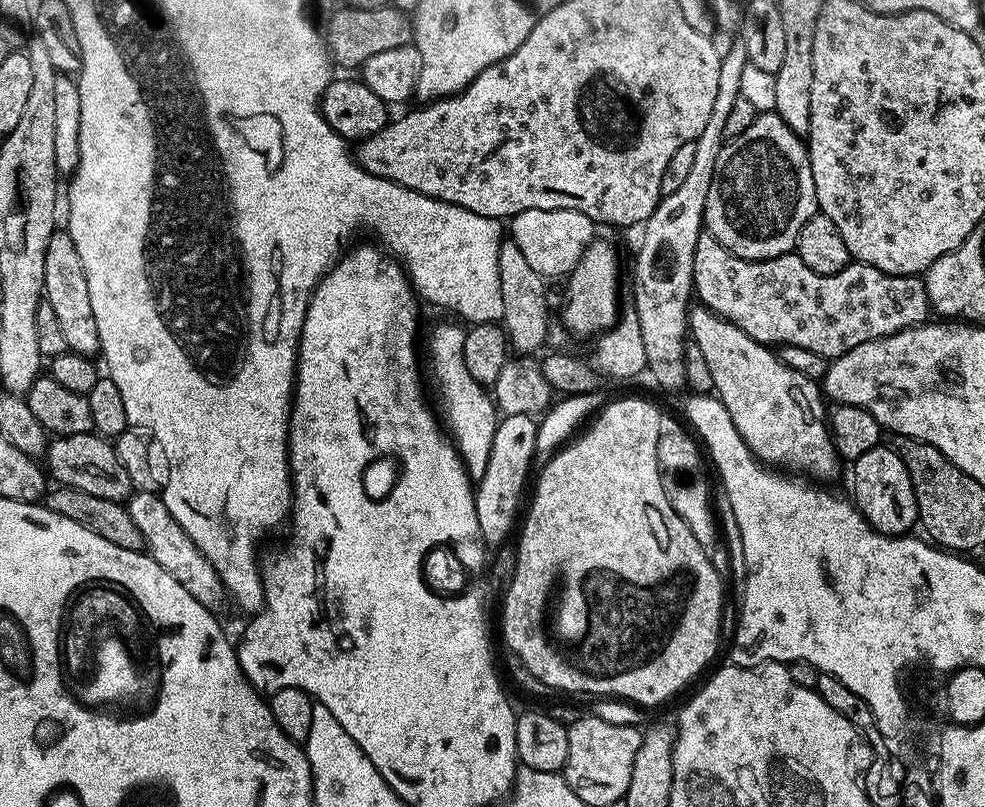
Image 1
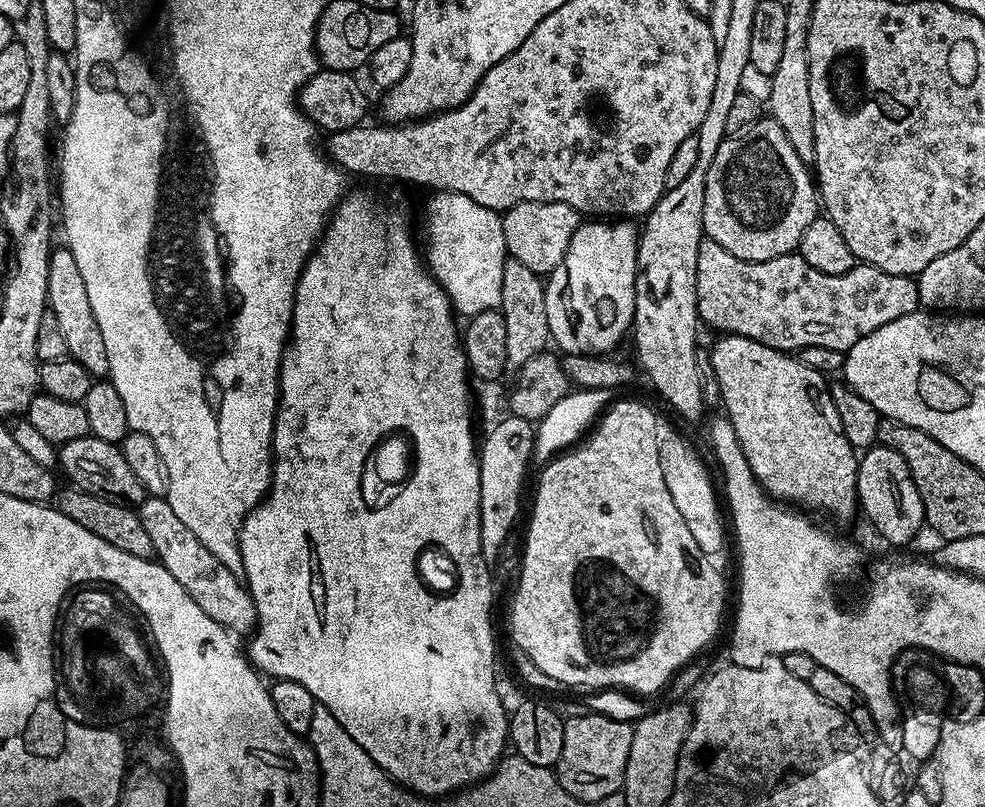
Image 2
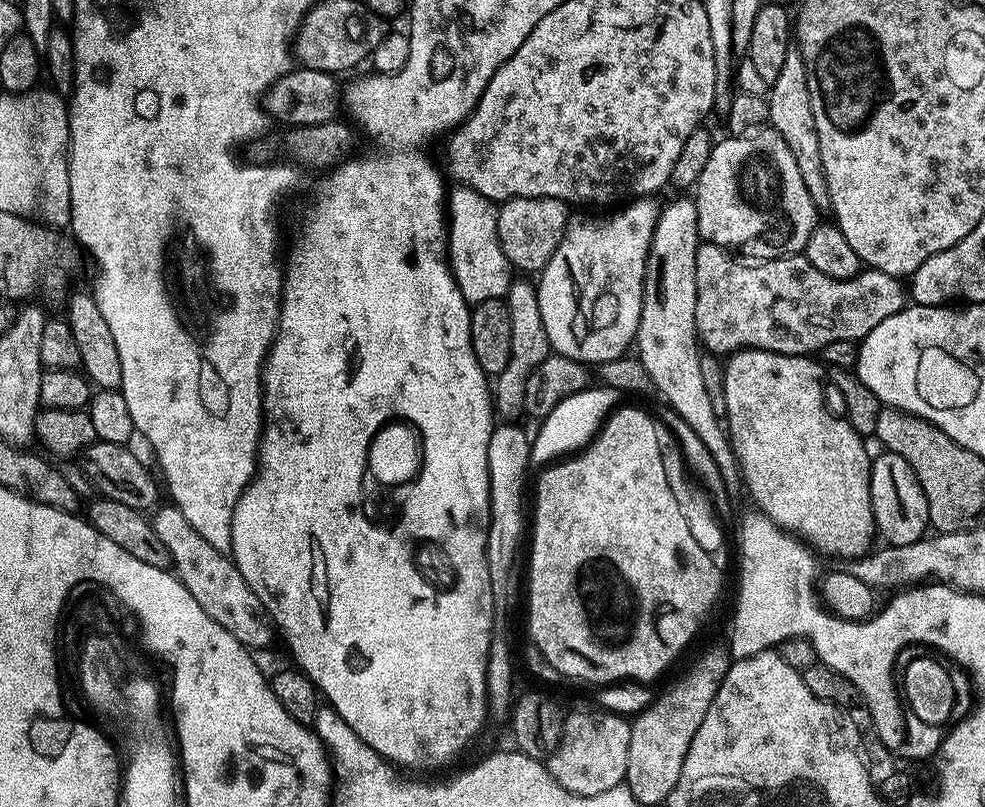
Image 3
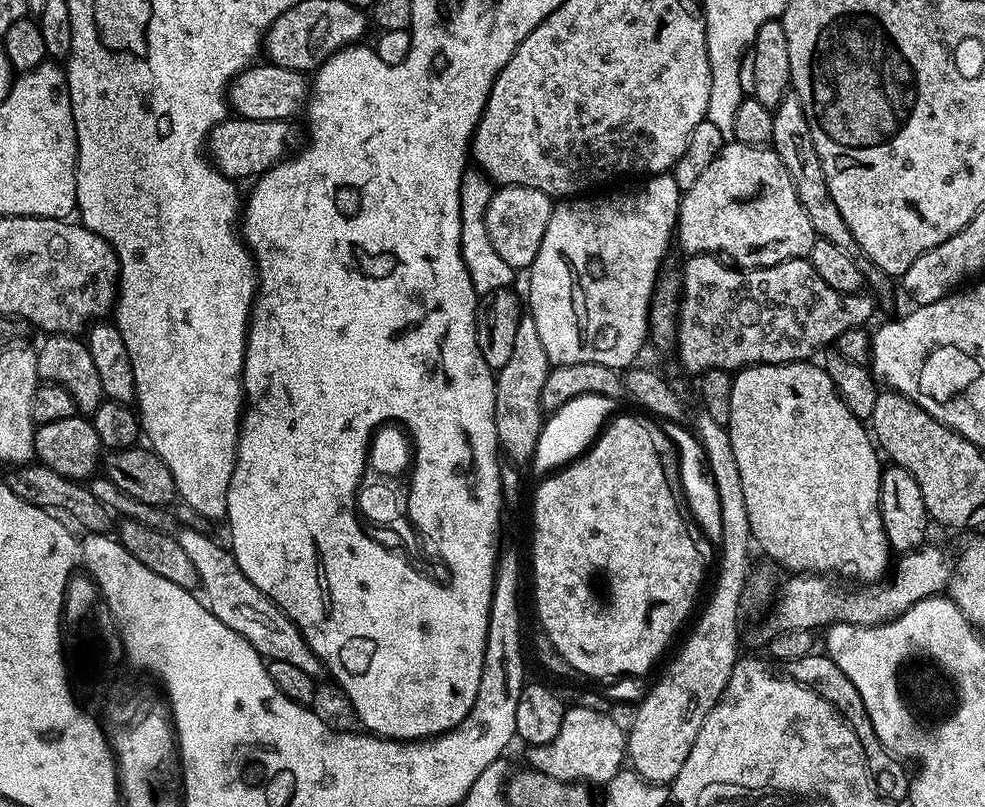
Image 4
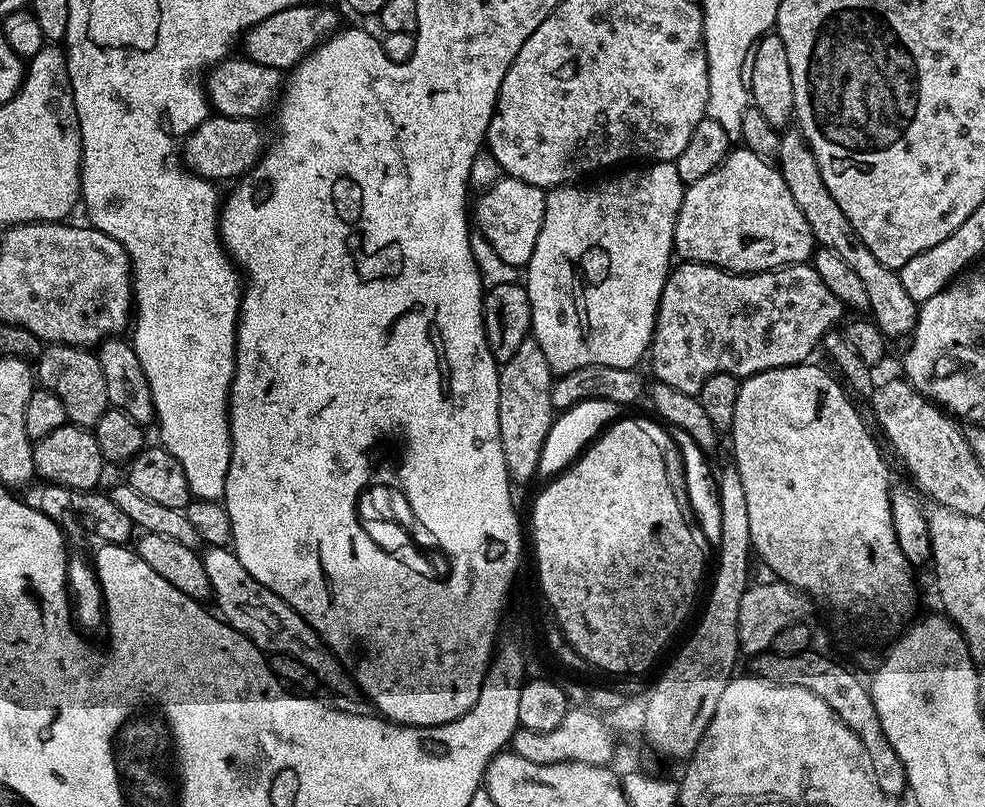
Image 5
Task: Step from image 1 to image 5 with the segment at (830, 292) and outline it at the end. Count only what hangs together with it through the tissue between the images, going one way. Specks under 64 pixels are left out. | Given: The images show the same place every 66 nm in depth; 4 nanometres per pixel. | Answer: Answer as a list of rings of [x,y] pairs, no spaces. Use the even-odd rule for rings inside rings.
[[[680,262],[669,271],[660,295],[656,332],[650,349],[652,372],[659,383],[674,386],[674,390],[682,390],[682,394],[699,397],[702,382],[714,374],[743,378],[805,363],[811,357],[808,355],[821,347],[824,335],[845,319],[844,315],[846,309],[842,301],[826,290],[826,282],[818,278],[815,268],[808,262],[747,274],[730,272],[712,264]]]

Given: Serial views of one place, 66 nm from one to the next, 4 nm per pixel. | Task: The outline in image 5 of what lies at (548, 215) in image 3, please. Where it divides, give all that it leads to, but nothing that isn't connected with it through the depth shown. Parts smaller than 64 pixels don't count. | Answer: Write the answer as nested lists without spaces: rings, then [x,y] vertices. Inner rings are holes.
[[[505,175],[496,181],[491,188],[481,191],[474,200],[474,224],[479,235],[494,246],[494,254],[502,258],[502,262],[510,262],[517,270],[523,269],[530,262],[530,254],[534,254],[534,242],[538,242],[538,230],[542,230],[544,217],[545,189],[530,186],[513,176]]]

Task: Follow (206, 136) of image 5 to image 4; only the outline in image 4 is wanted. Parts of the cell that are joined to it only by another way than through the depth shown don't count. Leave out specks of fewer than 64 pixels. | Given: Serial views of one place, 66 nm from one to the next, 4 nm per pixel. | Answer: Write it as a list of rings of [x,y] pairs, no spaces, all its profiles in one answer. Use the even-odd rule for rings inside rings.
[[[226,118],[221,124],[214,125],[208,133],[206,152],[216,169],[233,182],[241,182],[247,176],[259,178],[297,147],[296,132],[292,126],[286,120]]]

